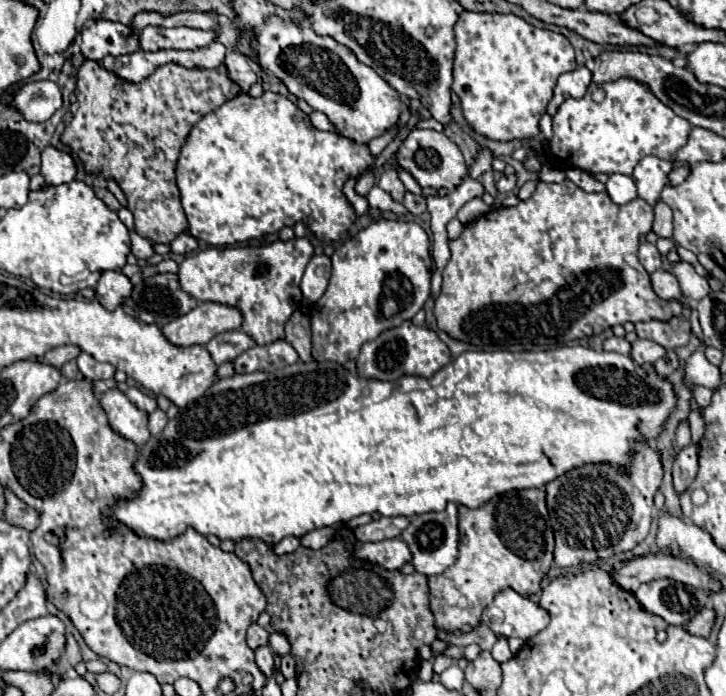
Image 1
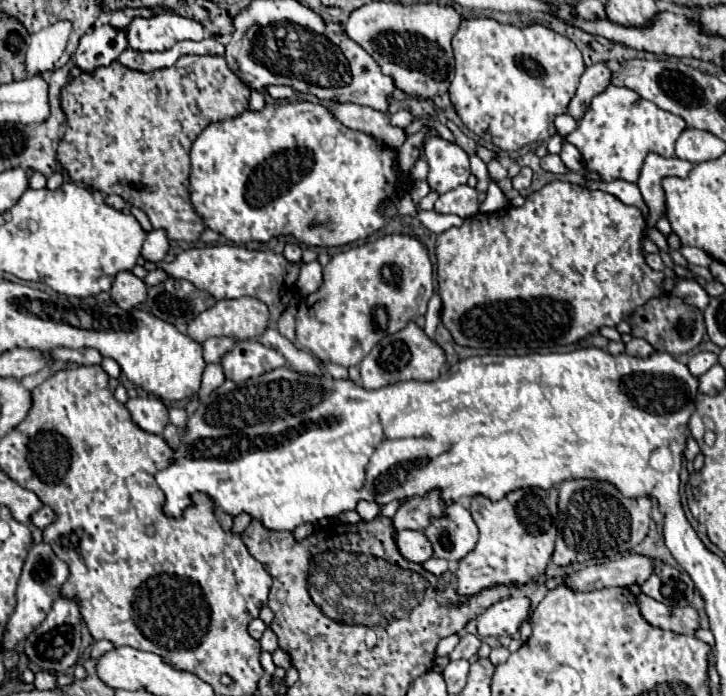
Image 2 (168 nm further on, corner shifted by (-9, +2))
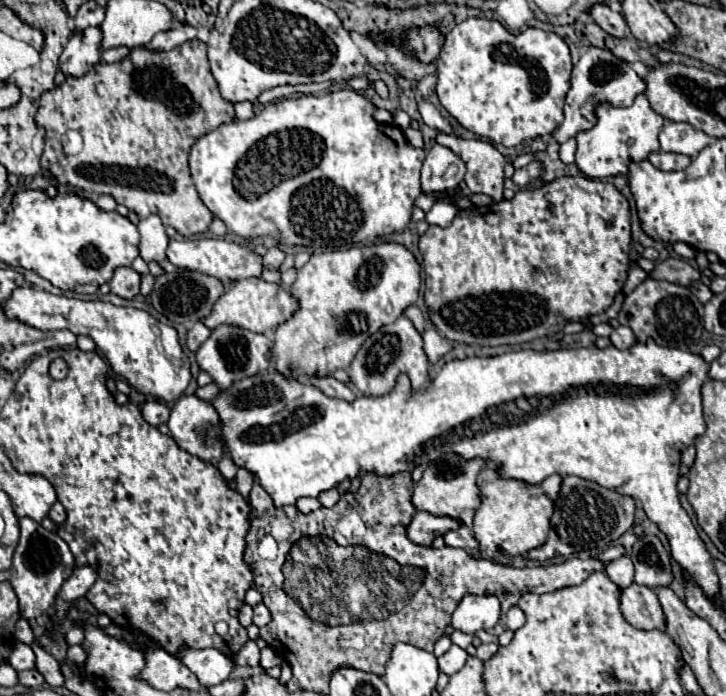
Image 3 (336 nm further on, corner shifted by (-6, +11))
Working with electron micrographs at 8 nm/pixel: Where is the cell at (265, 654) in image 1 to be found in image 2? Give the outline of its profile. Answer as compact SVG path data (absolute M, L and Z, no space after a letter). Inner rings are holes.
M269 626L265 628L265 634L261 636L259 644L261 644L261 648L263 648L263 650L267 650L267 652L273 652L273 650L277 648L277 636L273 634L273 630L271 630Z

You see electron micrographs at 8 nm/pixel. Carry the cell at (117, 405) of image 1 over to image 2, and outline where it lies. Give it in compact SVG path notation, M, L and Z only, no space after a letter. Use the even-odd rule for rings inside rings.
M155 396L131 398L127 402L127 410L131 412L133 422L139 428L143 428L145 432L163 434L163 428L169 424L167 406L159 398L155 398Z

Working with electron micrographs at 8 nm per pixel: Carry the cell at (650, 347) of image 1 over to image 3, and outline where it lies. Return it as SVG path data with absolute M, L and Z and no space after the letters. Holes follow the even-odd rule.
M616 327L612 331L612 335L610 335L610 341L618 349L628 349L628 347L632 347L636 343L636 335L634 335L634 331L630 327Z

